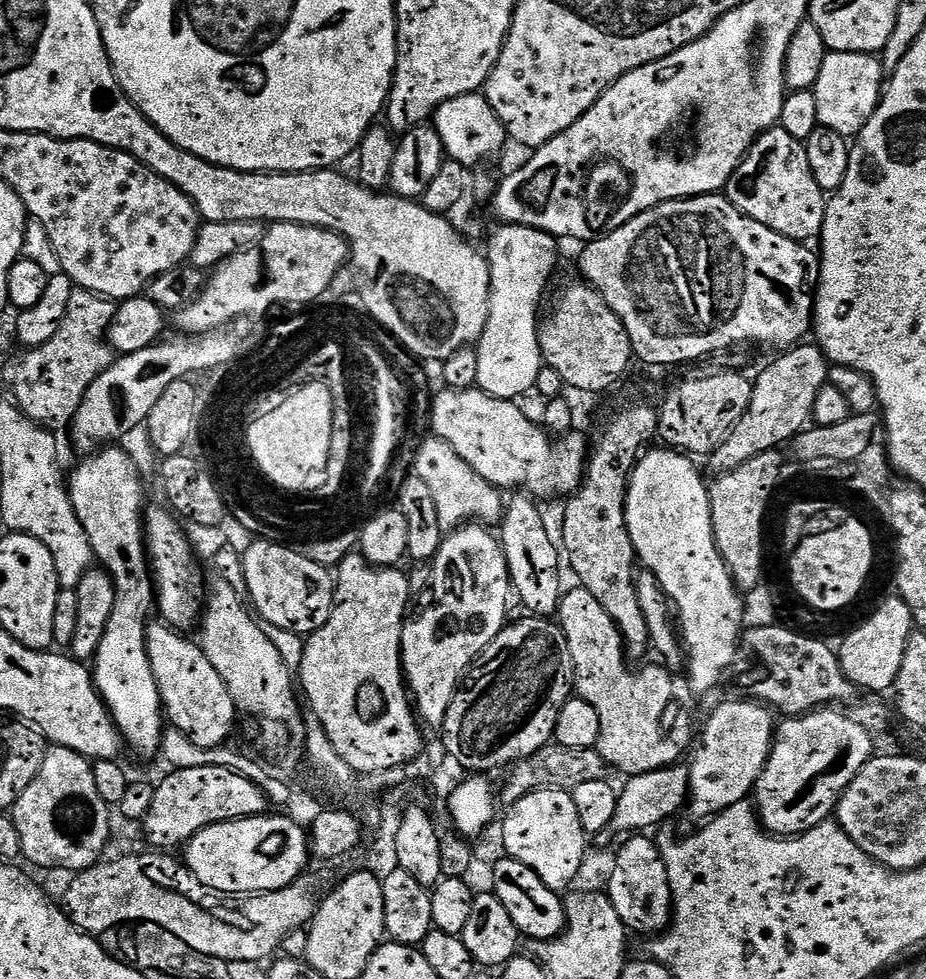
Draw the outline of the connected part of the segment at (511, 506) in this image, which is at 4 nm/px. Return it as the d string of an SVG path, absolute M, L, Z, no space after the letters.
M516 494L513 500L507 501L504 509L504 519L500 521L498 539L504 545L504 557L508 563L508 579L511 587L520 595L520 600L529 609L531 615L541 618L552 618L557 615L562 593L559 590L558 580L558 550L554 550L549 535L542 526L542 515L539 513L540 504L531 495Z

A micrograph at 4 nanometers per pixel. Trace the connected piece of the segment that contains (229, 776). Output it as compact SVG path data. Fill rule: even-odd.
M190 766L169 773L164 781L156 784L150 814L146 814L142 822L145 838L156 848L179 849L211 824L242 820L245 816L262 816L269 811L269 798L263 790L232 769Z

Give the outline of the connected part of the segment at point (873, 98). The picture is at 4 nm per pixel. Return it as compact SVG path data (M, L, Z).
M829 52L824 57L822 74L818 74L814 89L818 98L820 127L849 138L859 136L880 104L885 87L884 65L875 55L866 52Z

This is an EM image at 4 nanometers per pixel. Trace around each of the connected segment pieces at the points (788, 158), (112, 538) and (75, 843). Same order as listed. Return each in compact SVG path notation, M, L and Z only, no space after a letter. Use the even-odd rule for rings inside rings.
M779 126L766 129L750 146L728 180L726 195L737 210L754 218L754 222L762 222L762 226L770 226L770 230L801 242L819 237L828 209L826 194L810 171L804 141L790 138Z
M120 446L105 447L85 460L72 476L70 472L70 499L90 538L93 557L111 574L116 587L114 610L94 657L96 689L120 731L121 741L140 756L157 755L164 741L166 713L146 650L154 585L144 543L144 484L135 462Z
M52 746L45 751L44 761L34 778L34 782L30 782L30 786L26 786L26 790L22 790L22 794L10 809L14 826L18 826L18 834L22 838L23 859L25 861L29 860L30 863L37 864L40 868L61 868L62 871L68 872L67 874L75 874L77 872L85 872L87 868L93 868L94 865L101 863L105 859L106 853L104 851L107 850L108 844L110 848L110 841L114 836L114 831L112 832L112 816L108 813L111 812L109 804L102 798L102 794L98 794L98 782L94 778L92 766L93 761L89 760L88 757L78 754L69 748Z

